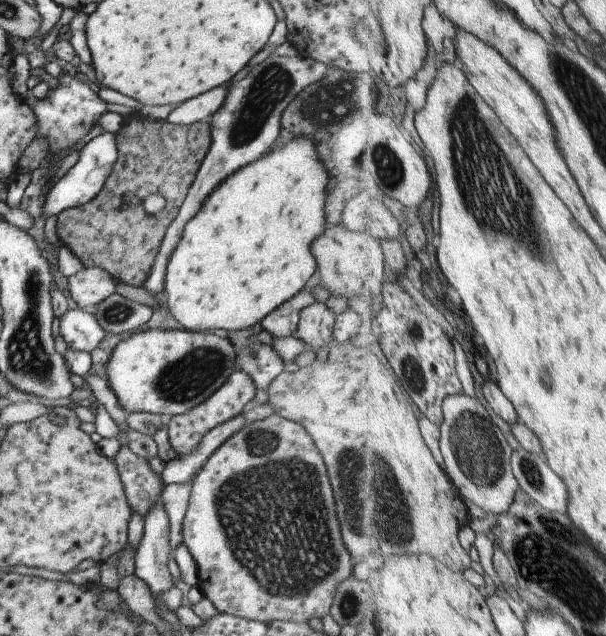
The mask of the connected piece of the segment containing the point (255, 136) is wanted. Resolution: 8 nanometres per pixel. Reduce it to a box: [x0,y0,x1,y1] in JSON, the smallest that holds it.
[142,54,327,309]

